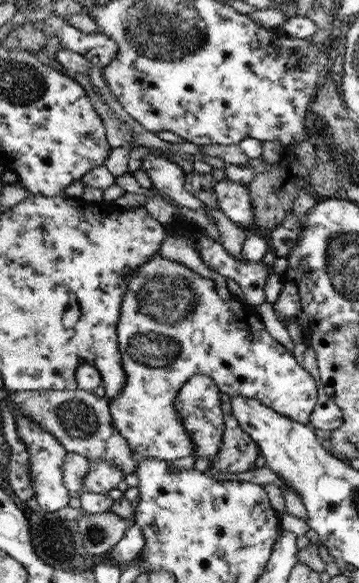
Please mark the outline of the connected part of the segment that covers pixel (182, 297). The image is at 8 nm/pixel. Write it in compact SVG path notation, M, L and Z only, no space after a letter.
M158 253L156 256L152 256L141 268L135 270L135 272L128 277L125 287L125 296L122 298L121 312L121 318L118 319L117 324L117 340L120 341L123 368L125 368L125 372L127 373L127 379L125 388L122 388L122 392L120 392L116 398L110 398L109 404L110 408L112 408L114 427L118 428L118 431L122 432L122 435L126 436L126 439L129 440L136 464L144 461L146 457L156 457L156 459L167 461L178 460L178 458L184 456L194 456L194 440L190 437L190 433L186 431L184 421L180 419L180 413L178 413L174 404L180 395L181 388L185 386L185 383L190 378L197 374L204 374L213 378L212 380L222 389L222 392L225 392L230 397L242 396L242 398L259 400L268 408L281 413L282 416L290 417L290 420L295 420L305 425L308 425L308 422L310 422L310 414L312 414L314 406L316 406L317 403L318 388L314 378L298 364L294 356L292 356L282 344L278 344L278 342L266 332L266 328L264 328L264 324L262 324L262 320L260 320L260 316L258 316L258 312L253 305L248 305L234 295L232 295L229 300L225 300L225 298L219 296L217 286L215 286L213 280L202 277L201 274L197 274L195 270L191 270L187 268L187 266L183 266L174 260L163 258Z

